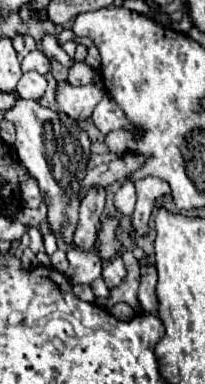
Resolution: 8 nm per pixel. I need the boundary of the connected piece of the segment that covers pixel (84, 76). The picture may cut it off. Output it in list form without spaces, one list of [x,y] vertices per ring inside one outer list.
[[[74,63],[74,67],[68,71],[68,81],[72,81],[72,85],[90,85],[92,69],[86,63]]]

